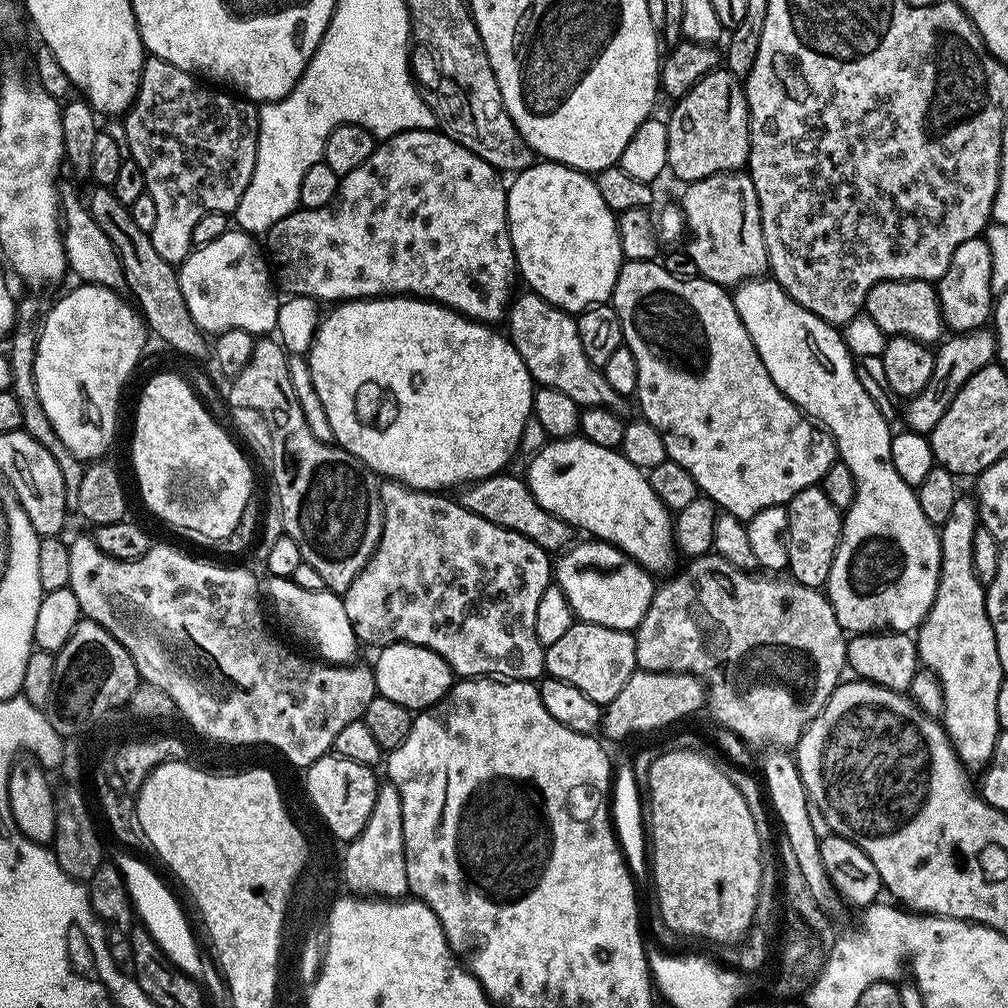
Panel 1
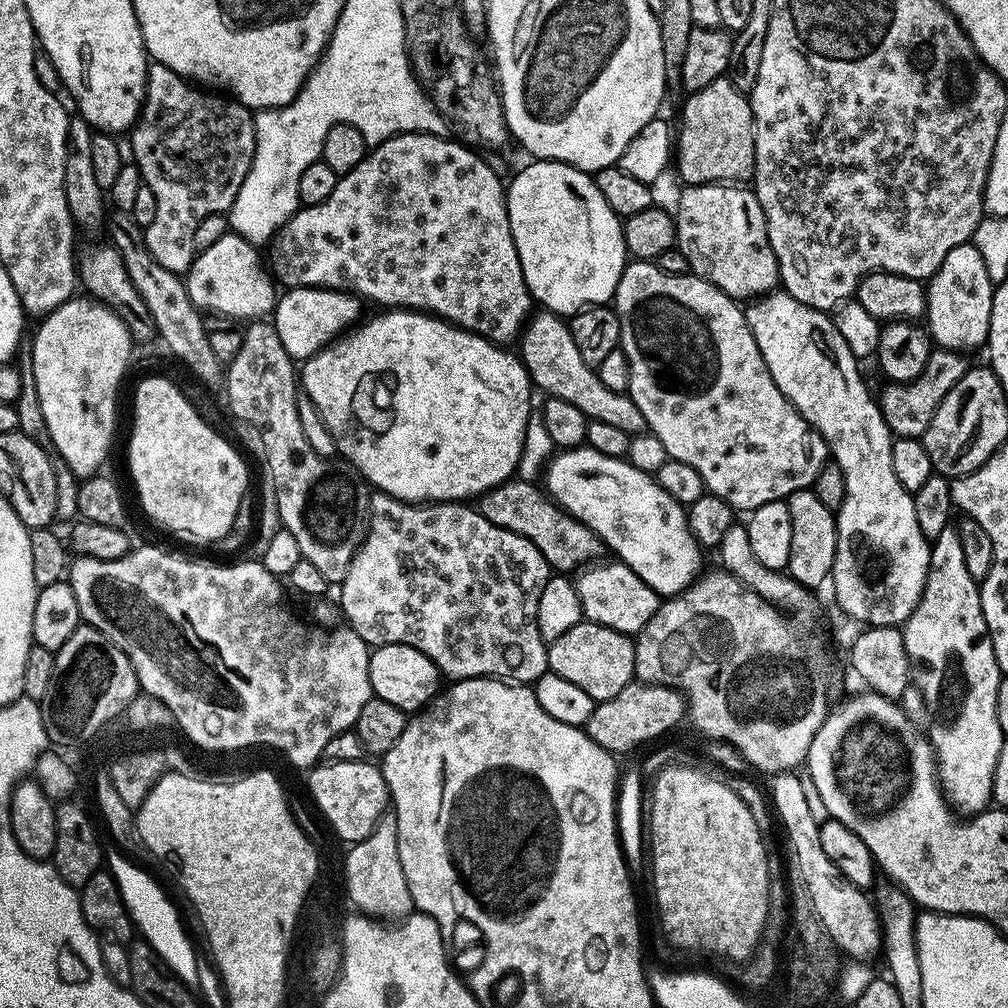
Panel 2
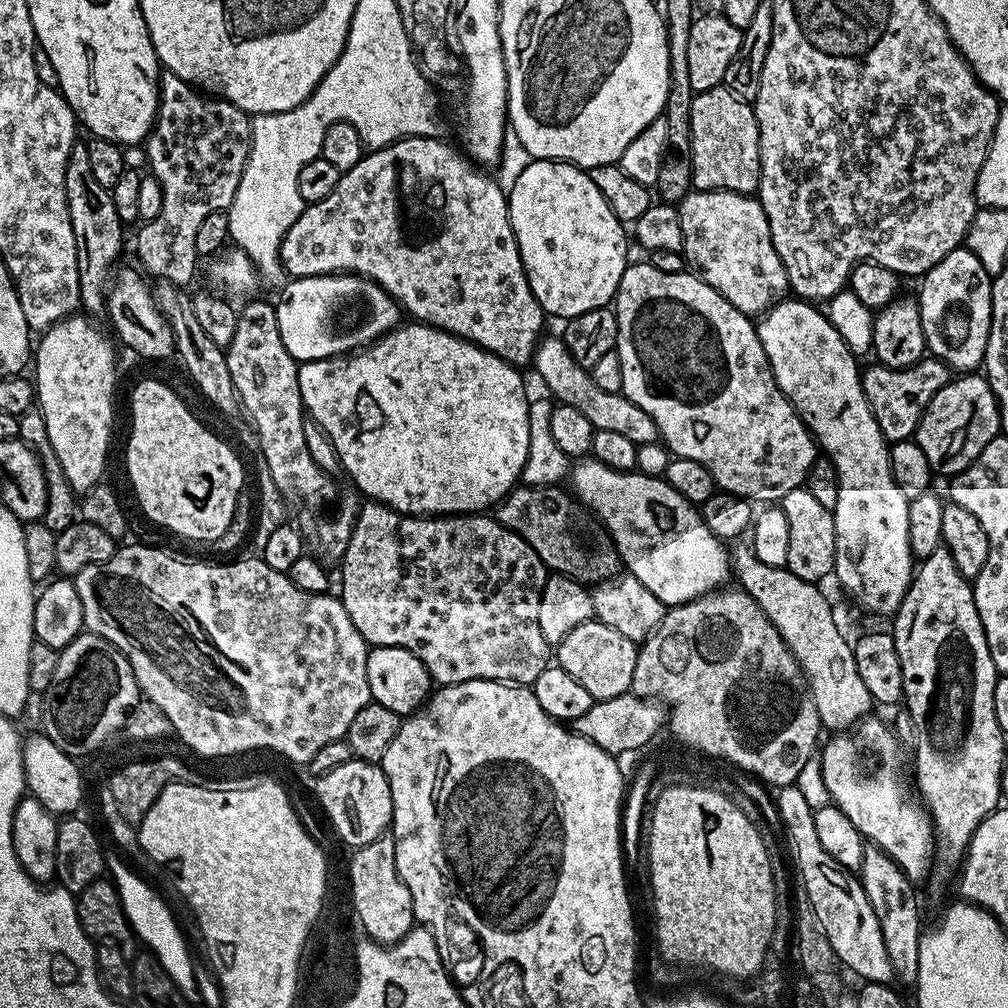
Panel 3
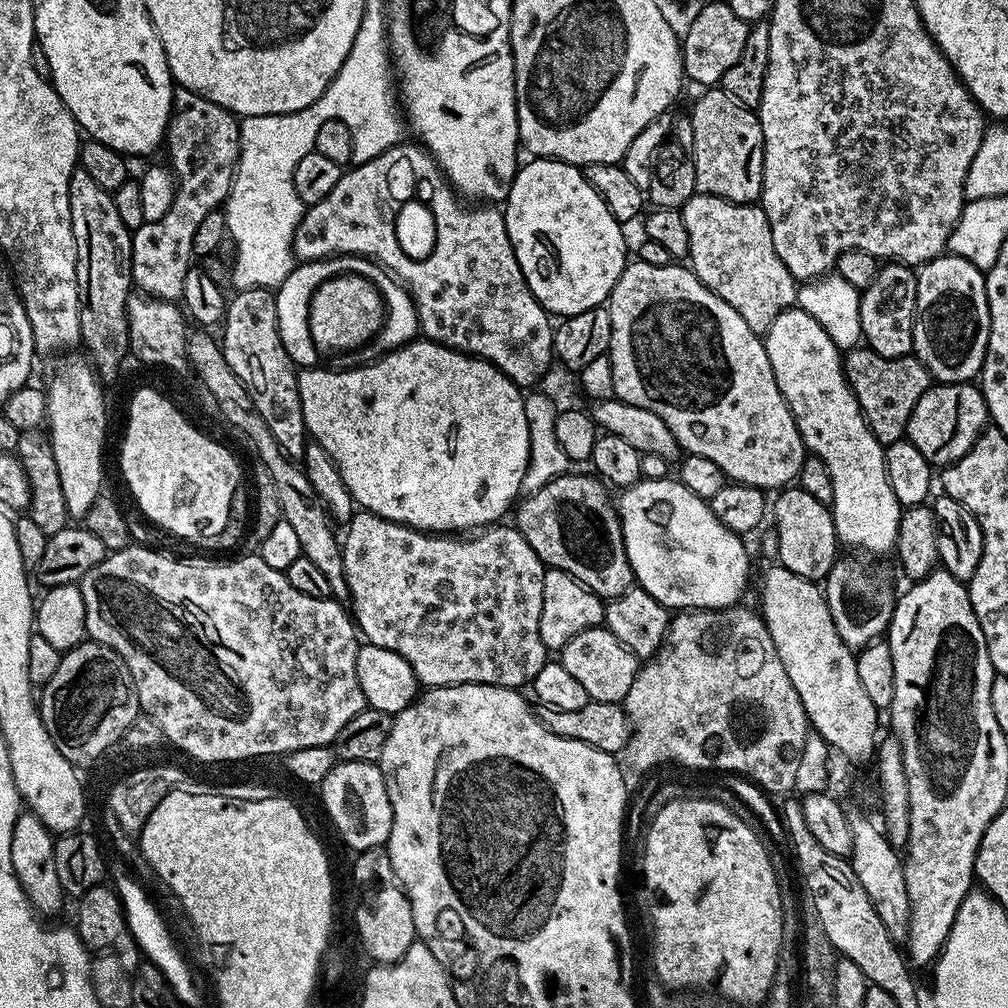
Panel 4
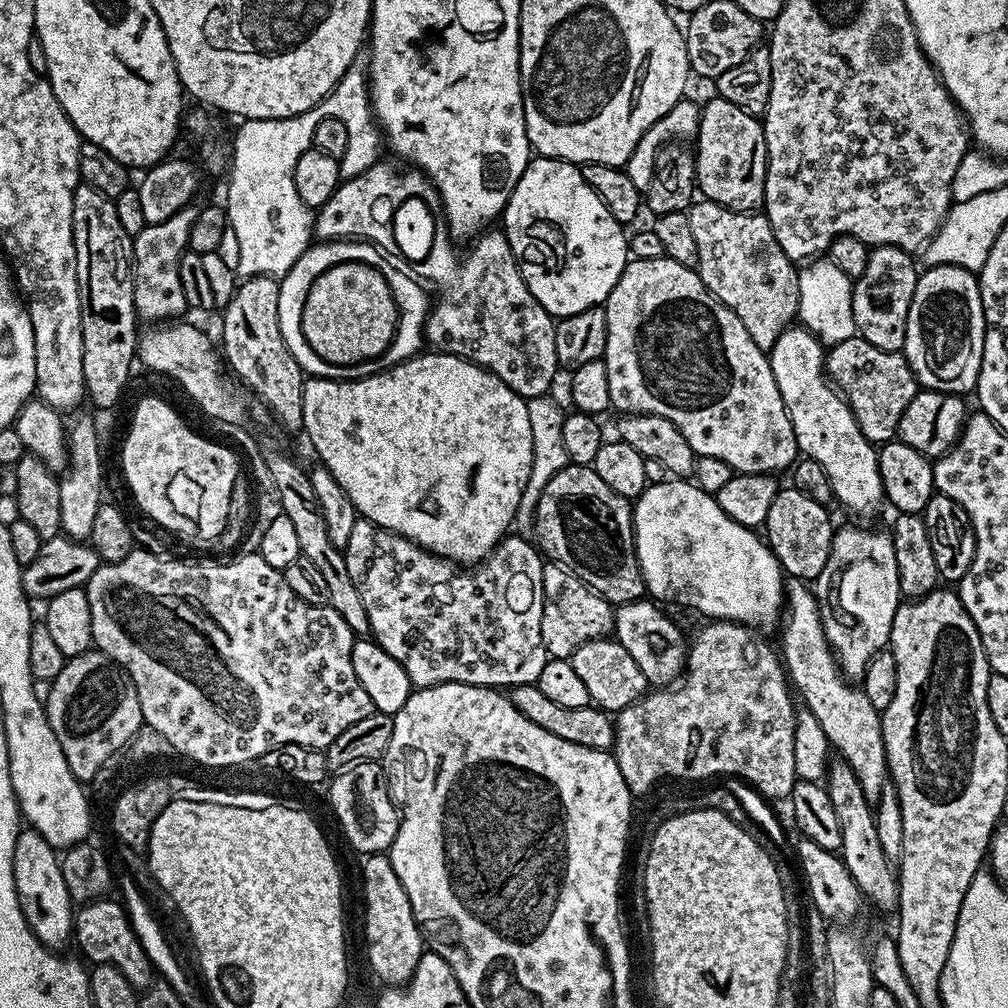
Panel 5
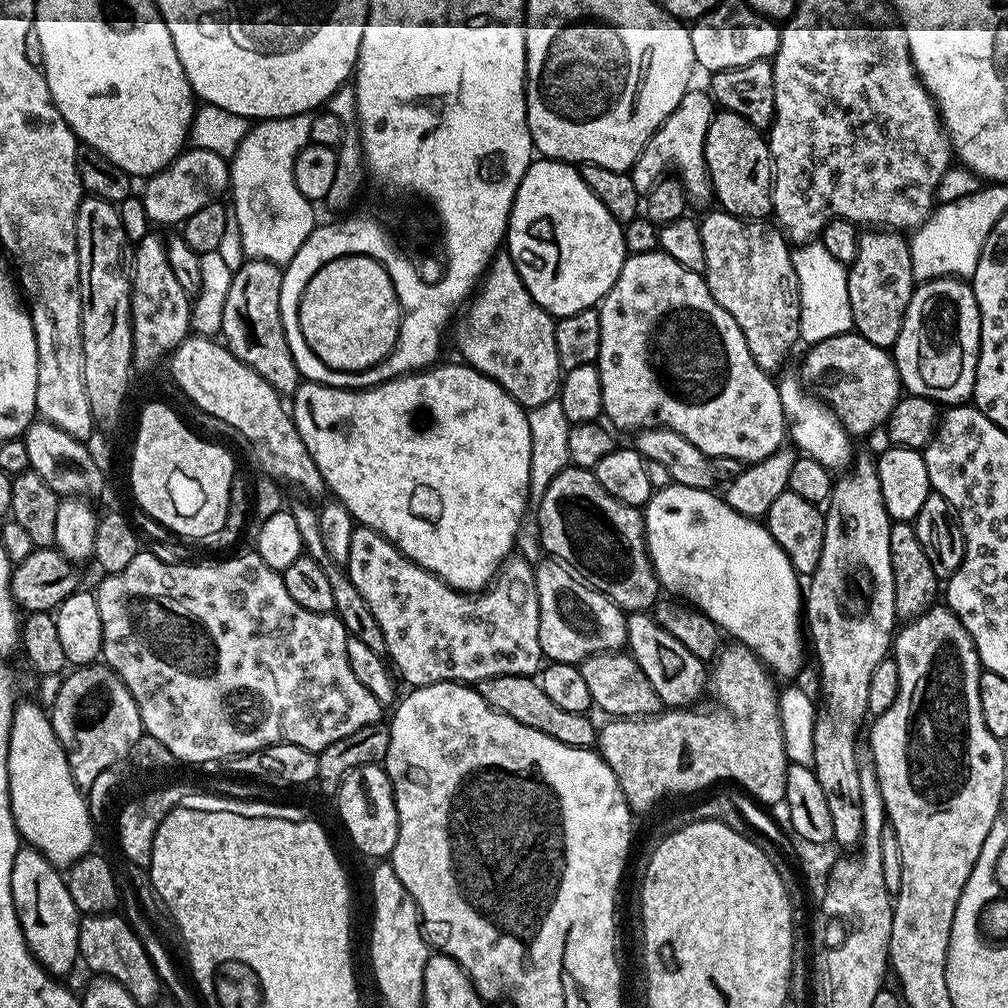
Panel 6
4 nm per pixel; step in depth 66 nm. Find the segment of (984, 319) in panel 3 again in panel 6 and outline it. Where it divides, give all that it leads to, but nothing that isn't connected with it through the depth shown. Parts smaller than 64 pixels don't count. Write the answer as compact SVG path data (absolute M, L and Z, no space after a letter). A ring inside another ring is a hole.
M955 276L917 283L906 306L902 330L898 334L896 345L890 351L896 359L901 385L911 395L925 396L927 400L937 401L944 406L963 405L972 395L980 353L980 315L971 283Z

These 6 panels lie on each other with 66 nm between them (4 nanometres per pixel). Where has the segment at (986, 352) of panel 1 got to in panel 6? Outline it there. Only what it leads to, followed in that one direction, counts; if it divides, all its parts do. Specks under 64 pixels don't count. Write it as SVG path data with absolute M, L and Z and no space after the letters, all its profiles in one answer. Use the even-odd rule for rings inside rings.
M853 330L826 338L811 345L807 351L800 364L799 379L836 413L849 434L859 438L875 428L883 429L887 425L902 395L896 359L889 349L874 346L874 342L866 342L866 338Z

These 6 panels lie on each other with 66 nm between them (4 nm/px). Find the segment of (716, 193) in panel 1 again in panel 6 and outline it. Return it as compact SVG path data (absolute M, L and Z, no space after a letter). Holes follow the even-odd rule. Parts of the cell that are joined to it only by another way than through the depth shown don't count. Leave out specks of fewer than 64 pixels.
M723 210L715 211L699 221L702 250L706 250L706 266L702 275L708 281L714 302L718 302L718 306L722 306L722 310L738 322L746 338L746 346L750 346L750 354L754 354L754 362L758 362L762 371L776 374L783 366L788 351L800 340L800 287L798 274L794 274L792 265L792 248L779 227L771 223L743 220Z

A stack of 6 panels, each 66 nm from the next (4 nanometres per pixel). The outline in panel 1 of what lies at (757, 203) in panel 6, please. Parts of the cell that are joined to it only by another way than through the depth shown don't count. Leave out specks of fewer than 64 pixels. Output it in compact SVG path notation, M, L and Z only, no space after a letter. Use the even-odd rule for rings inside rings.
M727 67L715 68L671 105L672 117L667 117L668 126L668 167L683 182L717 176L720 172L735 172L748 163L748 98L741 77L729 72Z

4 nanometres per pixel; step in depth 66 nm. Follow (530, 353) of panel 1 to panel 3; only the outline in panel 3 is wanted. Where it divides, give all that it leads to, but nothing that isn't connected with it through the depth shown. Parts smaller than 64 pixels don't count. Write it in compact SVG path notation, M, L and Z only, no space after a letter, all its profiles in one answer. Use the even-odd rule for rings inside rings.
M545 335L537 344L536 352L533 356L533 369L542 378L550 393L559 403L573 406L574 410L579 410L581 414L592 423L597 432L611 430L613 434L622 434L630 438L637 446L642 444L657 443L658 433L656 423L634 402L630 402L623 394L615 392L606 394L594 386L594 378L589 369L578 366L574 362L568 347L564 344L559 335Z

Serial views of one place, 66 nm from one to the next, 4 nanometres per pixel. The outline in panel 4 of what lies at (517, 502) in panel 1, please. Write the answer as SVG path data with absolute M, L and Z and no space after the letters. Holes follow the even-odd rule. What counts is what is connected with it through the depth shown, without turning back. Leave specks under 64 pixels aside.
M572 475L559 476L546 486L542 486L542 490L527 493L515 509L517 512L514 526L520 531L522 538L530 542L534 554L538 554L538 558L545 566L570 574L579 584L584 584L594 595L605 601L615 600L634 587L630 558L626 554L626 546L622 538L620 513L613 497L612 500L608 497L609 489L595 475Z

